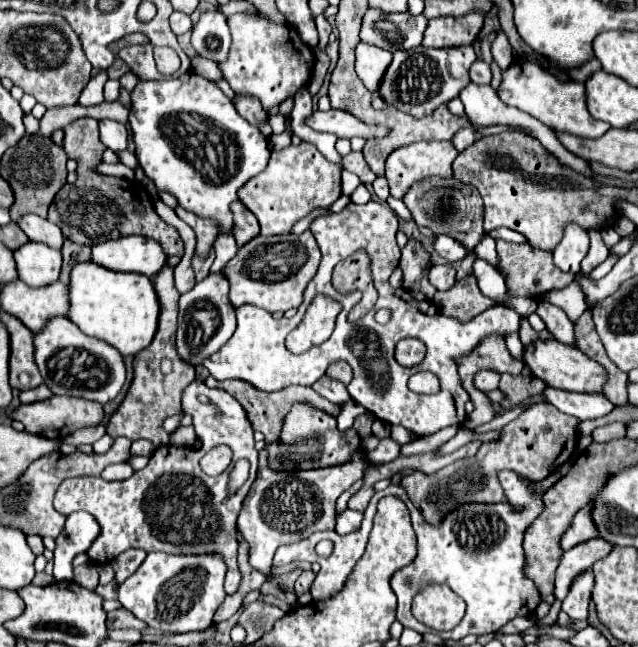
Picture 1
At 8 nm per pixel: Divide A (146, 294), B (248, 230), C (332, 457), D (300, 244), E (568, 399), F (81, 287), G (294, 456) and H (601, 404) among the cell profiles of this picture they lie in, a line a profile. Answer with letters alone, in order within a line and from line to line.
A F
B
C G
D
E H

